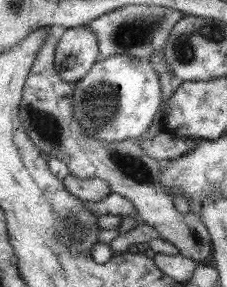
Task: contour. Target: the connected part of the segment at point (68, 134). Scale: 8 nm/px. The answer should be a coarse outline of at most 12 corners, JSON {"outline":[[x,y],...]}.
{"outline":[[49,33],[17,117],[68,174],[99,178],[138,221],[201,265],[207,227],[160,182],[140,138],[99,141],[73,117],[75,82]]}

